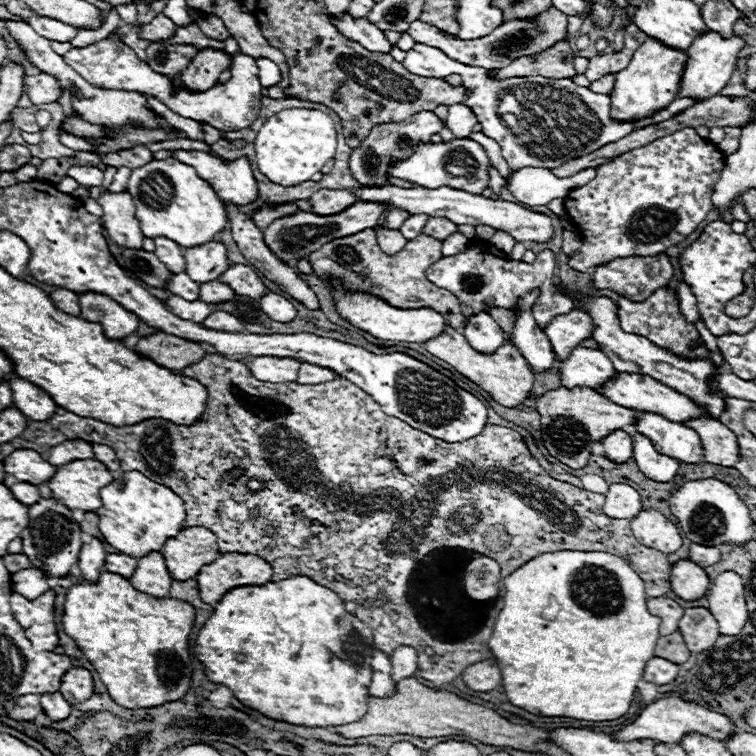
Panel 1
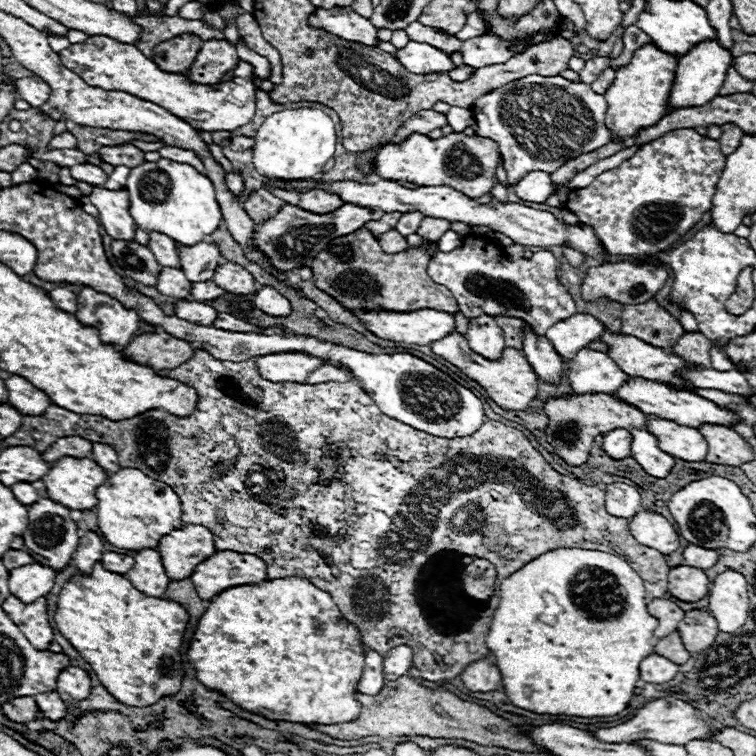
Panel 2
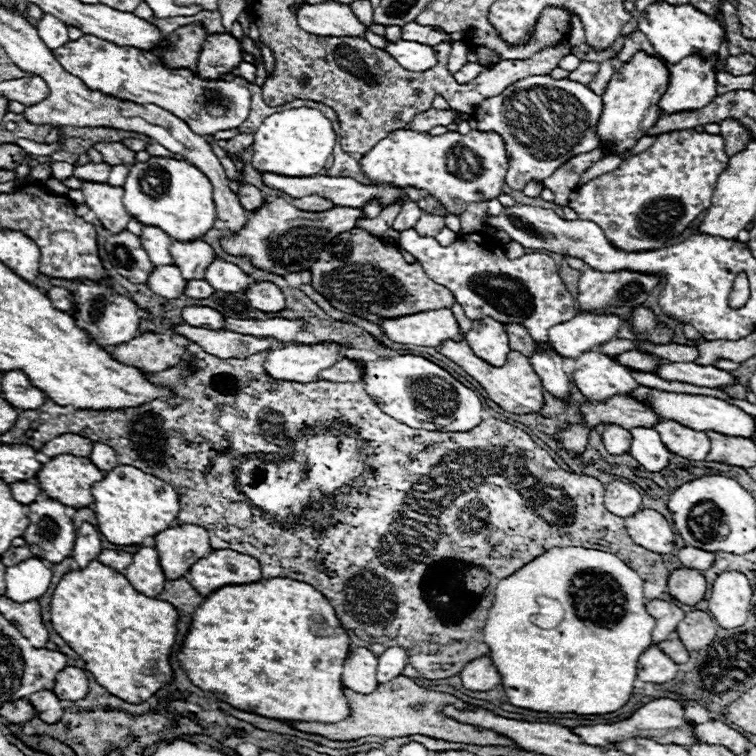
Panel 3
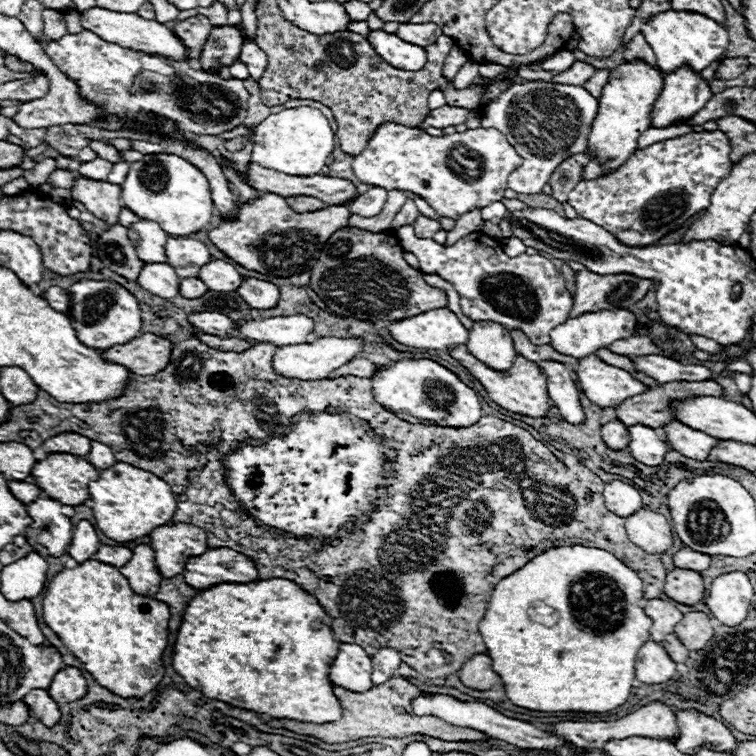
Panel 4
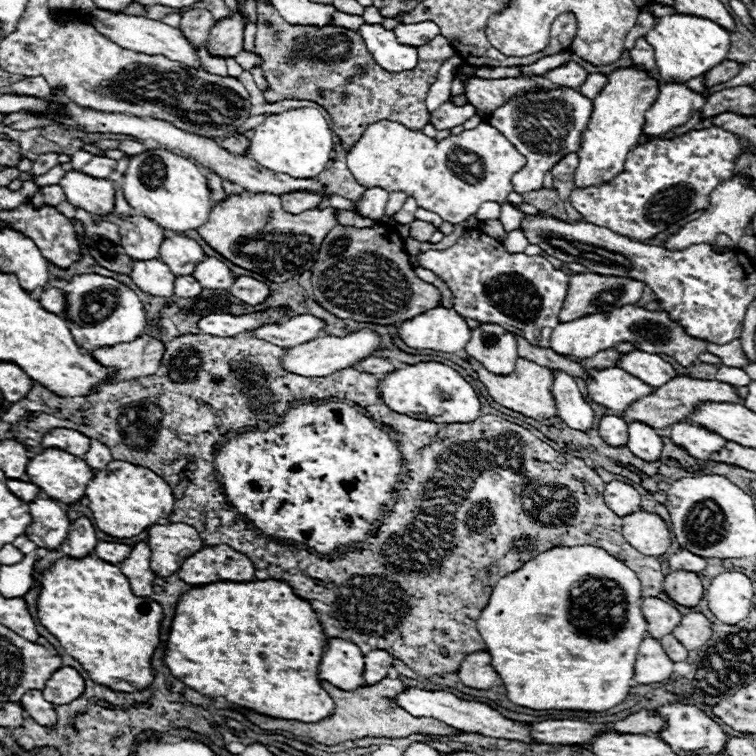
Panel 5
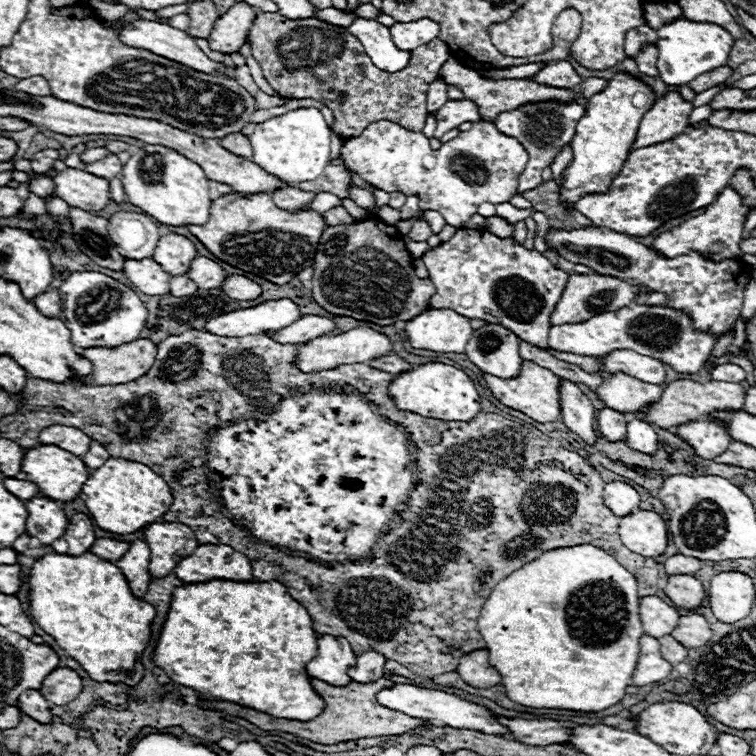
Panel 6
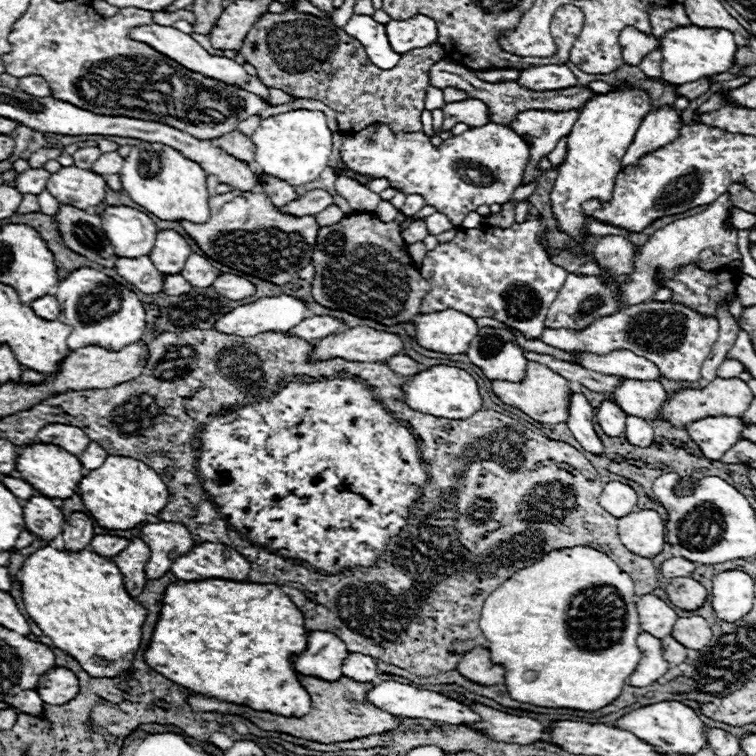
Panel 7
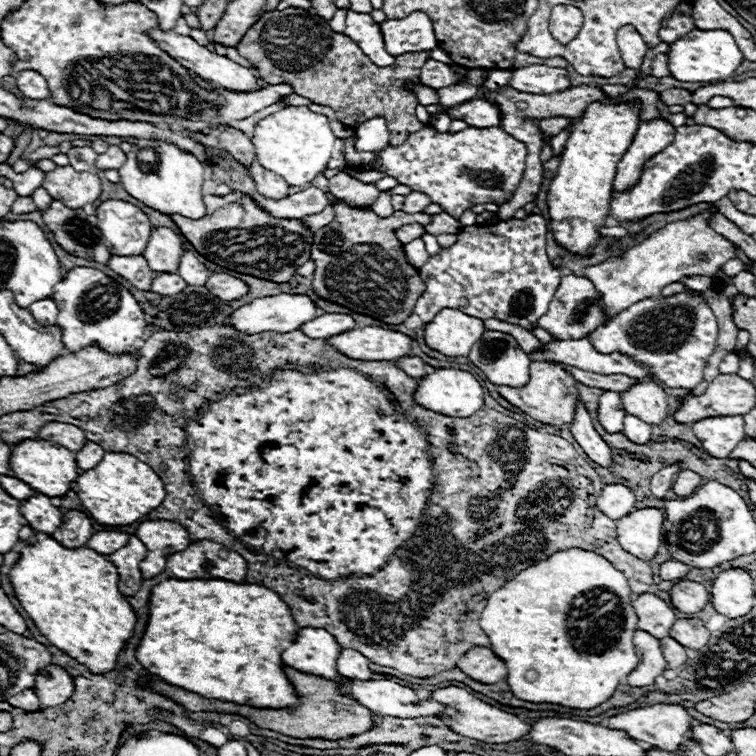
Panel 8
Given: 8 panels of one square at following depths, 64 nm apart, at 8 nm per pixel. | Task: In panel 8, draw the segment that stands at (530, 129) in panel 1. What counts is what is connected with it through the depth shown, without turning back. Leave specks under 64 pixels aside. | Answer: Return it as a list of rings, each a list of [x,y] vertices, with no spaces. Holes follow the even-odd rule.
[[[348,10],[346,34],[360,46],[360,50],[364,50],[364,54],[368,54],[368,58],[376,66],[390,66],[394,62],[394,56],[390,56],[384,48],[380,26],[370,18],[370,14],[358,14],[354,10]],[[548,118],[540,122],[540,130],[544,136],[554,136],[558,134],[562,128],[566,128],[570,122],[570,118]]]

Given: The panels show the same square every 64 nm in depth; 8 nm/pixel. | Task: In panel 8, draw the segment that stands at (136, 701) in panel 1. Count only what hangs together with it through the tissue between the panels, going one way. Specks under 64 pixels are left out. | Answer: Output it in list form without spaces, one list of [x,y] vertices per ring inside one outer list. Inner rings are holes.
[[[48,536],[20,552],[8,578],[22,608],[50,644],[72,654],[72,658],[88,666],[94,674],[114,668],[120,648],[132,636],[136,616],[118,592],[116,566],[104,554],[86,546],[64,548]]]

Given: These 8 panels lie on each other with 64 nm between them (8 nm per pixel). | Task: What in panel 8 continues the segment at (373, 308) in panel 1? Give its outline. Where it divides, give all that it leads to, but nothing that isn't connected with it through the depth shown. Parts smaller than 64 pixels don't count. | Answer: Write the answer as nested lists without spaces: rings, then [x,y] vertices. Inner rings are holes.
[[[444,308],[424,326],[426,344],[446,356],[468,356],[474,342],[484,334],[484,322],[460,310]]]

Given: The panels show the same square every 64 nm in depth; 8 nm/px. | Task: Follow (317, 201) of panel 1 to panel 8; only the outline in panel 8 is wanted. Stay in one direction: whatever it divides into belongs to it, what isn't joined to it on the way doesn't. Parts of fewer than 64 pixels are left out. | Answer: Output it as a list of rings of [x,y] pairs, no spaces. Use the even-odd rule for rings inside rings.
[[[254,160],[250,164],[250,174],[256,182],[256,190],[262,196],[274,198],[274,200],[280,200],[280,198],[288,196],[288,184],[284,182],[284,178],[280,178],[278,174],[272,174],[270,170],[264,170],[264,166],[260,166],[258,160]]]

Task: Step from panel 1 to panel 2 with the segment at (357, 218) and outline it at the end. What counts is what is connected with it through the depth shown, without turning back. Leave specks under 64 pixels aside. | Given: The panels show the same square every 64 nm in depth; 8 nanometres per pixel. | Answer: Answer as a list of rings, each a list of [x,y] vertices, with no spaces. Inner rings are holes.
[[[284,204],[270,220],[266,220],[264,224],[260,224],[256,228],[254,244],[260,252],[266,254],[266,258],[270,260],[270,264],[276,270],[288,272],[288,270],[296,270],[302,266],[310,266],[312,258],[316,258],[316,254],[320,250],[324,250],[324,246],[332,238],[350,234],[352,230],[362,228],[370,220],[372,220],[370,208],[360,208],[360,206],[352,206],[352,204],[344,204],[338,210],[328,212],[328,214],[314,214],[314,212],[302,210],[292,204]]]

